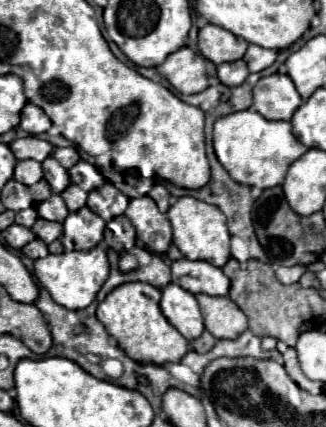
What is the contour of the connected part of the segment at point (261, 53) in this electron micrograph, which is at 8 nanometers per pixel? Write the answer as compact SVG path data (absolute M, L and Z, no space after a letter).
M250 45L246 55L244 55L244 61L246 61L250 73L260 73L260 71L264 71L266 67L270 67L276 61L276 55L278 53L272 51L272 49Z

